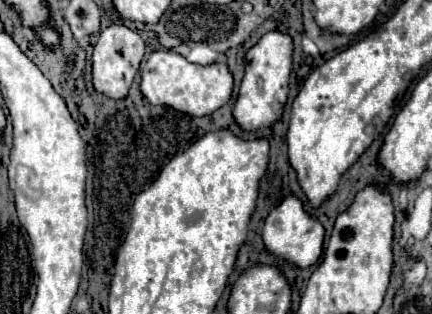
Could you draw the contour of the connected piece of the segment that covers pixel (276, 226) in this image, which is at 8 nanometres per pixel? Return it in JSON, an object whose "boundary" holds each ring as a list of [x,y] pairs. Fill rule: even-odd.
{"boundary":[[[288,195],[278,207],[274,207],[270,211],[270,215],[266,217],[264,223],[264,231],[262,231],[262,241],[264,247],[270,255],[284,259],[288,265],[292,267],[300,267],[300,269],[308,269],[312,267],[320,255],[322,255],[322,241],[324,241],[324,227],[314,221],[302,207],[302,201],[296,199],[294,195]]]}

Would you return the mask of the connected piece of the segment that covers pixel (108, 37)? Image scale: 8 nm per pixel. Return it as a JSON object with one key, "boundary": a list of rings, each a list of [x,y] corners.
{"boundary":[[[110,25],[100,33],[100,39],[94,47],[92,55],[92,81],[96,91],[112,97],[112,99],[124,99],[128,95],[128,89],[132,85],[134,75],[138,73],[140,61],[144,57],[146,45],[138,33],[128,29],[126,25]]]}

